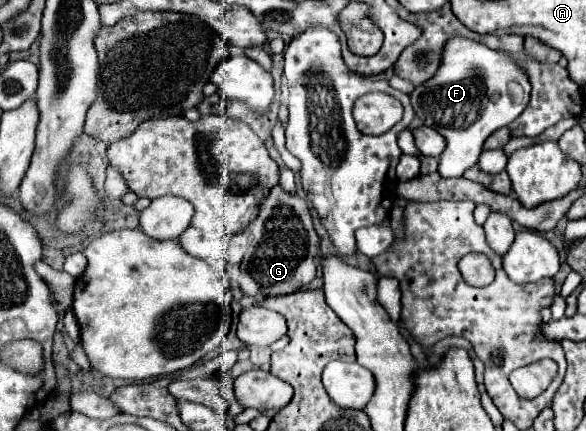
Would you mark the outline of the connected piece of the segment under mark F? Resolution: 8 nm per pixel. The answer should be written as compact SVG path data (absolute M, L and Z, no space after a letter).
M465 37L449 39L437 75L411 93L415 115L425 125L437 129L447 141L447 147L439 157L439 175L461 177L465 169L475 165L485 139L493 131L513 123L529 105L529 97L531 87L527 71L517 67L515 59L509 59L505 51L493 51L483 43Z

